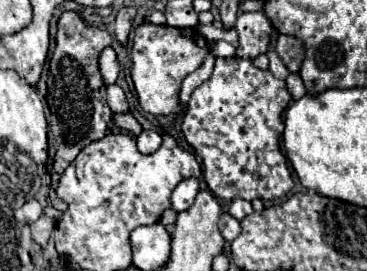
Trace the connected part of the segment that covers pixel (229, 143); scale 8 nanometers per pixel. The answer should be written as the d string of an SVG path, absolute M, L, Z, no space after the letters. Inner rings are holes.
M240 57L216 59L210 79L206 79L200 87L194 89L188 103L188 111L182 121L184 139L188 141L190 147L194 147L196 157L202 159L204 179L214 197L228 201L234 199L274 201L288 195L288 191L294 187L294 181L288 171L288 163L280 143L284 131L282 113L290 105L290 99L292 97L288 93L286 81L276 79L270 71L258 69L252 61Z

